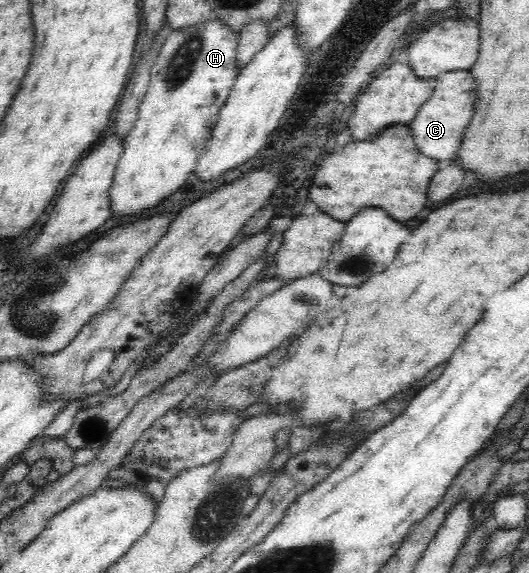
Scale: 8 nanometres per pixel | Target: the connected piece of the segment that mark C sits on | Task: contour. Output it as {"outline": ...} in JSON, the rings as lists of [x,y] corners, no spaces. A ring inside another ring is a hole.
{"outline":[[[466,70],[442,72],[434,80],[436,85],[432,95],[418,109],[409,127],[422,155],[432,157],[436,161],[444,161],[452,159],[456,155],[456,149],[460,149],[464,129],[472,119],[472,101],[476,101],[476,82],[472,79],[472,74]]]}

